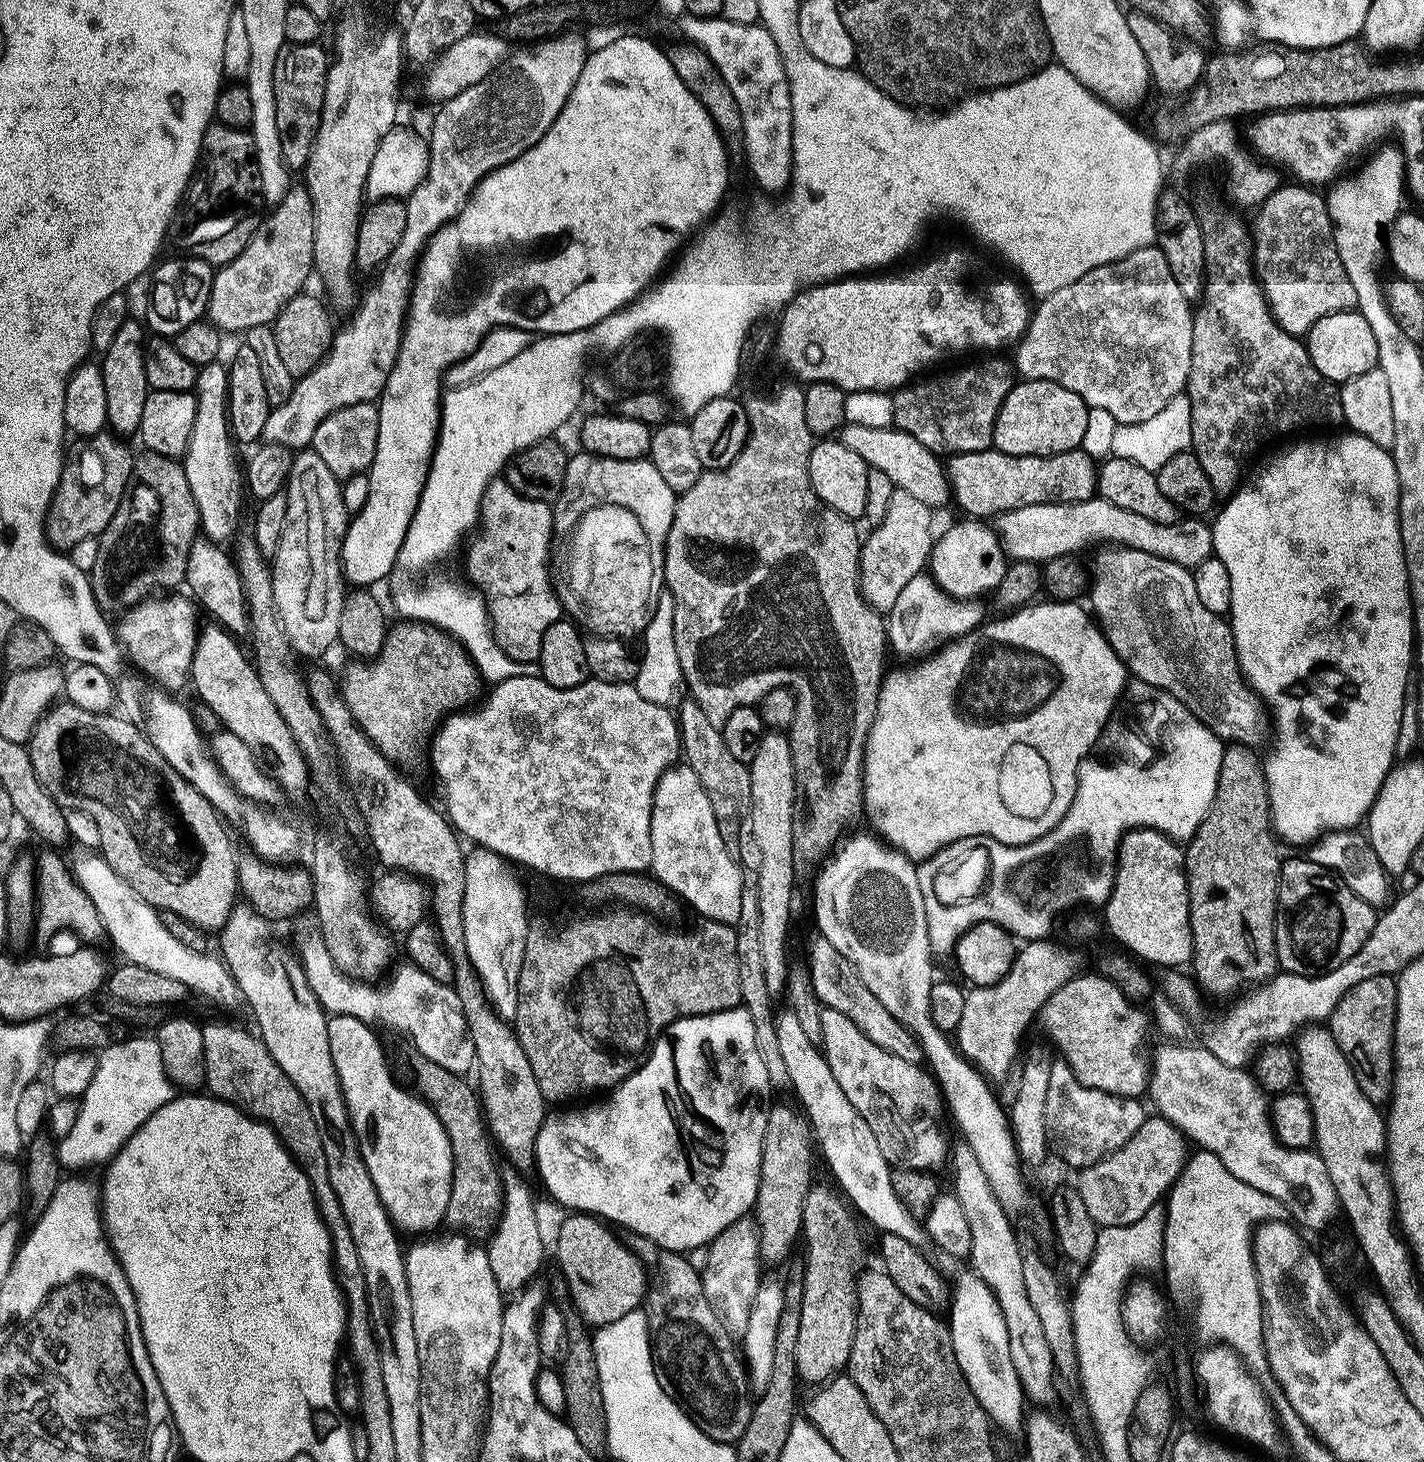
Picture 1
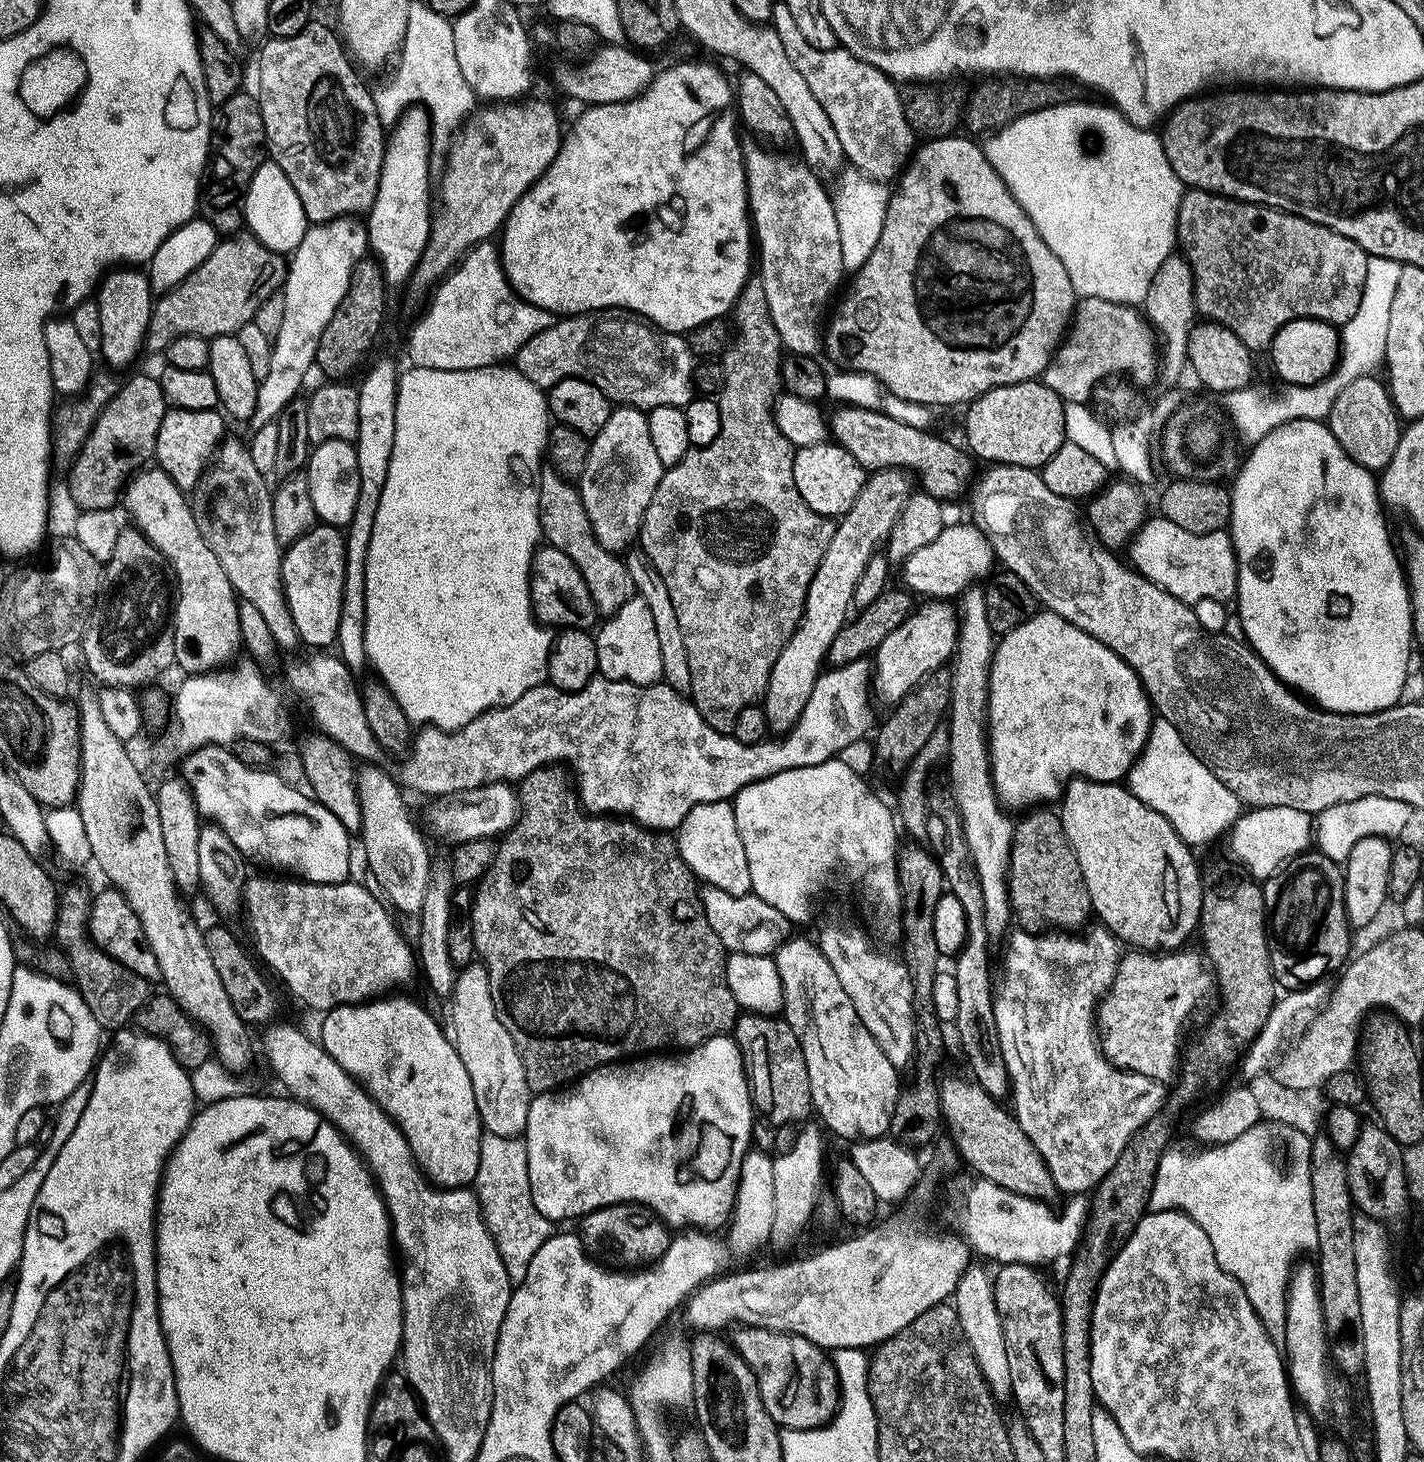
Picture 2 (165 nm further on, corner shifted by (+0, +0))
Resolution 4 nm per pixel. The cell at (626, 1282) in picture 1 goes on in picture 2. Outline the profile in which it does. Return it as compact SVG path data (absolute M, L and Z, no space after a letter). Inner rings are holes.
M612 1204L583 1217L579 1224L579 1239L589 1253L609 1252L612 1256L621 1256L628 1264L655 1265L668 1253L674 1239L668 1225L643 1204Z

